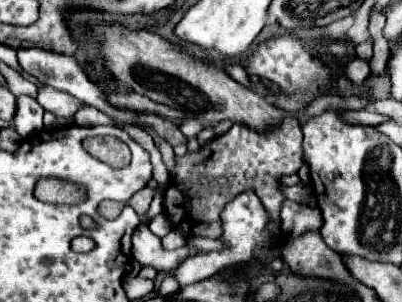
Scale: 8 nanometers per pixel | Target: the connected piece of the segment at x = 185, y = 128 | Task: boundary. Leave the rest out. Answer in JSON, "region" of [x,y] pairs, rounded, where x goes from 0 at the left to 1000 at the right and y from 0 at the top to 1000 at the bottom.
{"region":[[[465,387],[445,417],[450,437],[463,450],[468,497],[485,500],[498,490],[490,450],[502,434],[505,417],[490,391]]]}

